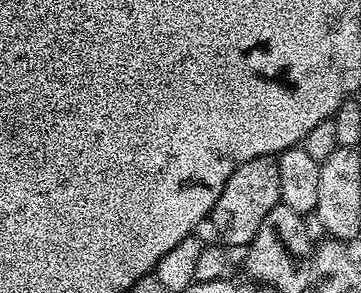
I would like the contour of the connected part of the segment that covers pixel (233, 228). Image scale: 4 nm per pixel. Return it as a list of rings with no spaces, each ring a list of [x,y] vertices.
[[[270,155],[253,157],[253,161],[245,161],[225,181],[221,189],[221,197],[213,205],[209,216],[209,223],[215,226],[215,231],[220,235],[222,242],[228,248],[246,248],[248,243],[253,241],[257,229],[261,229],[261,221],[269,214],[269,209],[273,209],[279,204],[281,197],[281,173],[279,164]]]

